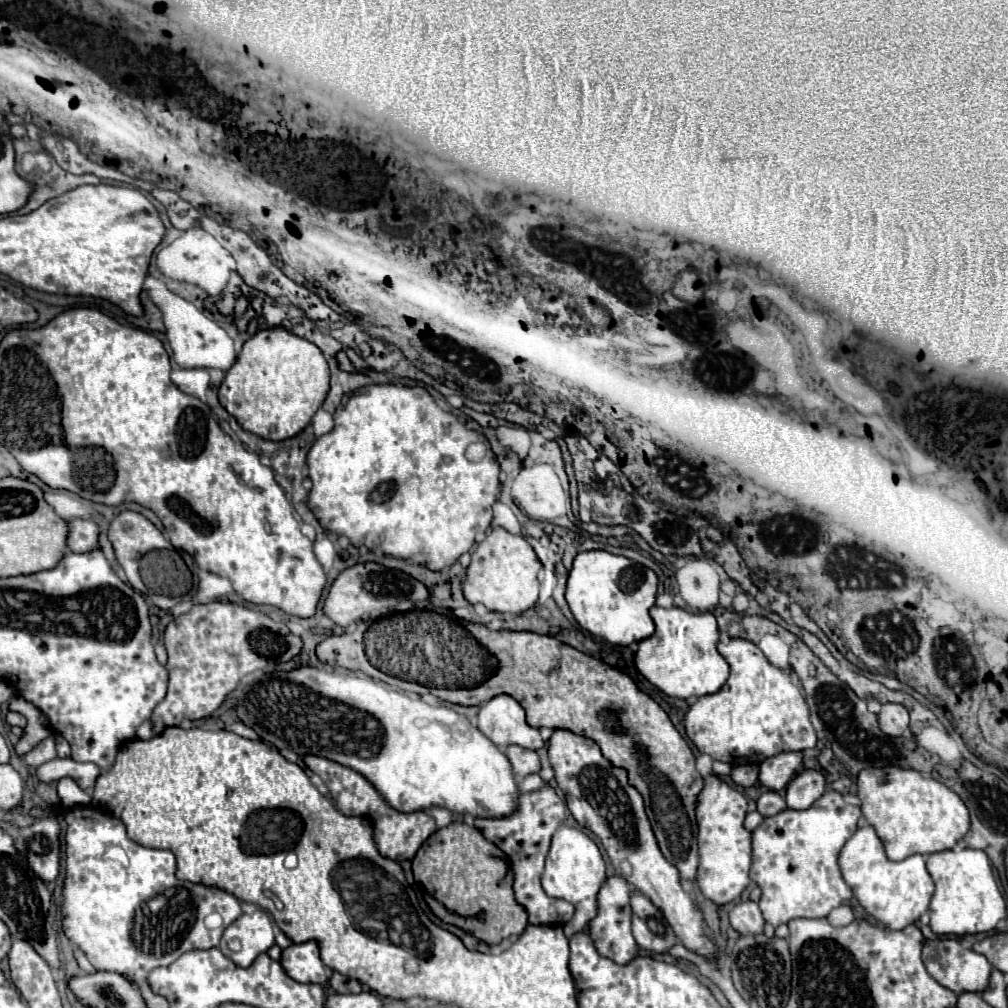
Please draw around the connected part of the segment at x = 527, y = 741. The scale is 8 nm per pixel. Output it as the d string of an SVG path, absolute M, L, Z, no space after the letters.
M500 694L480 706L478 730L498 748L518 744L528 750L540 750L544 746L540 732L526 724L524 708L508 694Z

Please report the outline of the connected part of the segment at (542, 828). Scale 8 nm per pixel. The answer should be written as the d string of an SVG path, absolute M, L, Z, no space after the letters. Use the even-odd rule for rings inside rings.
M546 784L540 790L520 794L518 806L510 816L474 818L474 826L484 834L484 838L496 844L500 850L504 850L506 856L510 858L512 870L514 870L514 896L516 896L516 902L524 906L530 924L564 926L574 914L574 906L570 902L550 898L540 886L540 876L544 870L544 860L550 848L550 840L552 840L552 834L560 828L564 820L564 812L566 812L566 802L558 798L556 790L550 784Z

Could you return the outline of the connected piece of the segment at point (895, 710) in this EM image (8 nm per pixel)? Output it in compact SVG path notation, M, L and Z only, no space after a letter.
M882 704L882 710L878 712L878 724L888 736L902 736L902 732L908 728L908 710L902 704Z

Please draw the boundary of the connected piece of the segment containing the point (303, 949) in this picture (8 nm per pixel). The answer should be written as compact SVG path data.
M302 942L302 944L292 944L282 952L280 960L282 968L290 978L296 982L312 982L312 984L326 984L326 966L320 960L320 948L318 942Z

